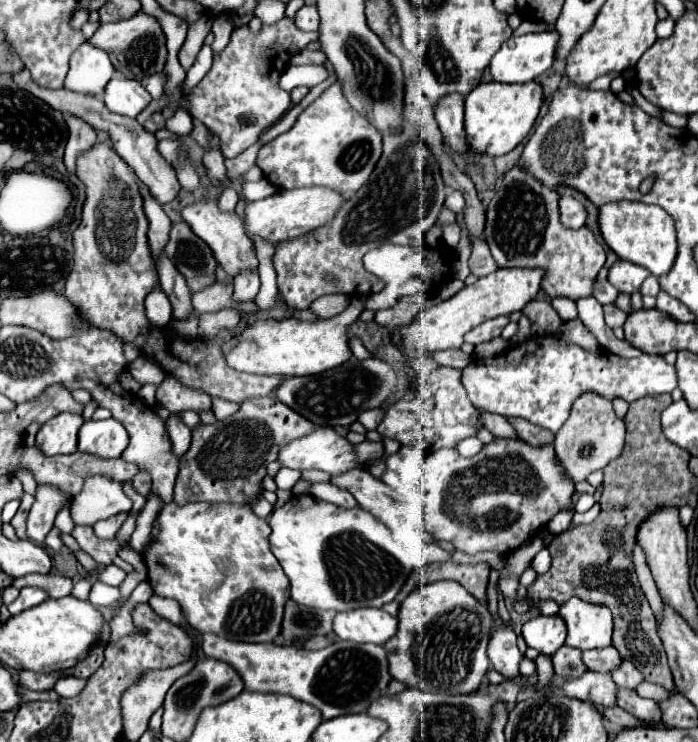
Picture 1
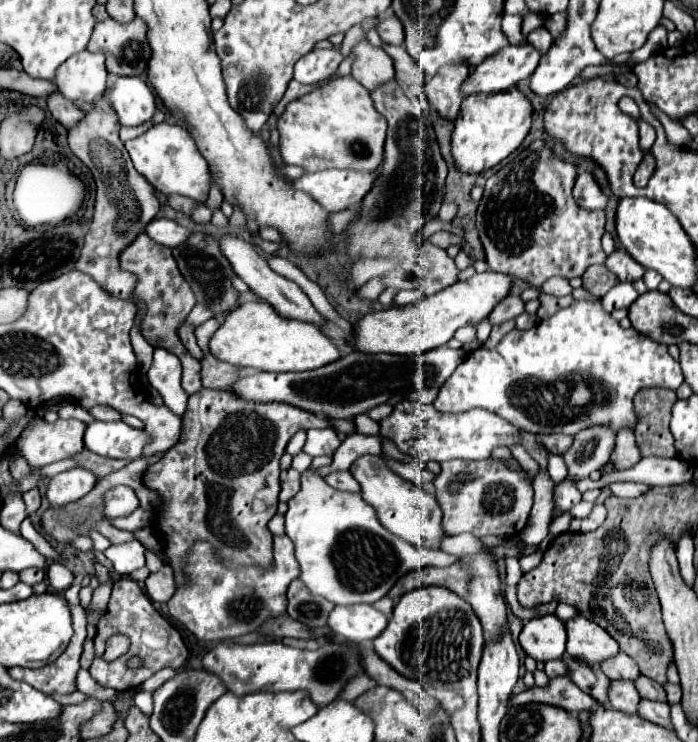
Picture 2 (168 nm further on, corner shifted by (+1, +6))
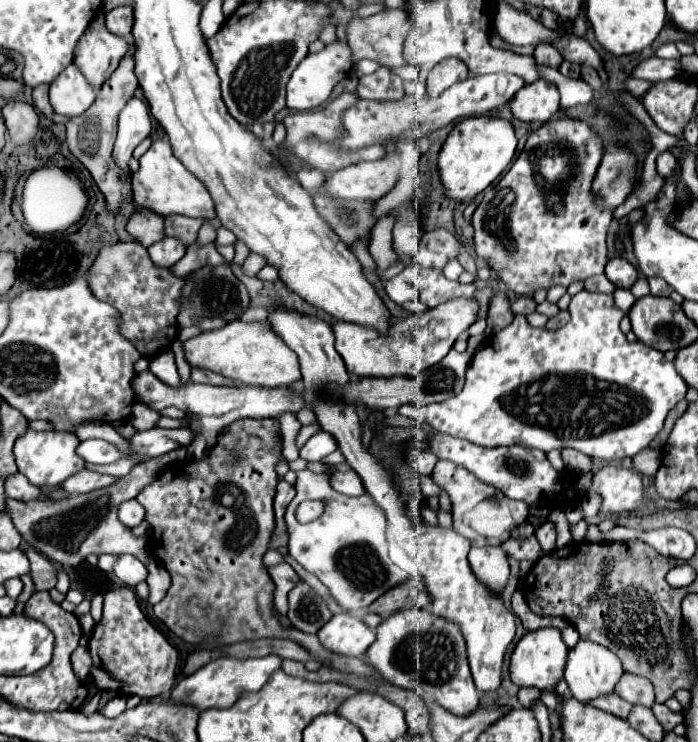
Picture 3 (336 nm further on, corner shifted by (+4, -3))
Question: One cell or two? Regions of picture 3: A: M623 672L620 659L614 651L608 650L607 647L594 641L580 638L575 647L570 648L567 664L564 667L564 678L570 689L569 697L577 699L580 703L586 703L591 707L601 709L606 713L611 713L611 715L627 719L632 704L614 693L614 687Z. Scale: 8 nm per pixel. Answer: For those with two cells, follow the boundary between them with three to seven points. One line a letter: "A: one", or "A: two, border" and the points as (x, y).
A: two, border (613, 693), (608, 692), (590, 698), (585, 702)

